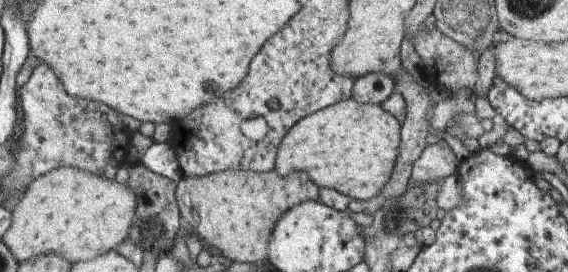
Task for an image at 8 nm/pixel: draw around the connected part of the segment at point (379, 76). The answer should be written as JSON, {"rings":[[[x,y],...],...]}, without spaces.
{"rings":[[[372,72],[357,79],[352,97],[363,104],[382,105],[396,93],[396,79],[386,72]]]}

